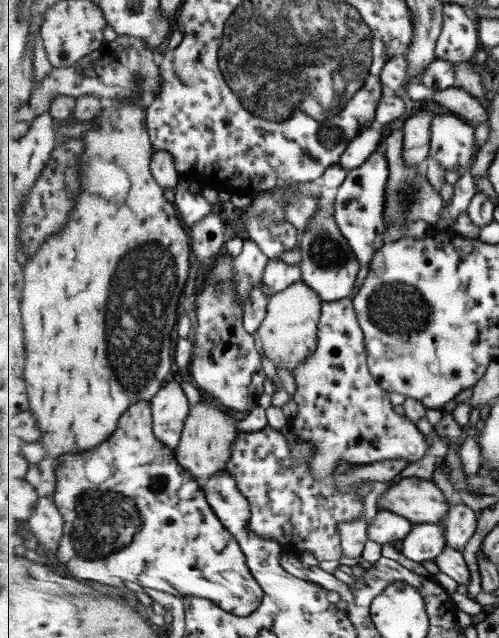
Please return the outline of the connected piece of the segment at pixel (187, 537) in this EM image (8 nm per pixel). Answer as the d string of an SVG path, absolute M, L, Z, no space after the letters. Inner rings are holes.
M139 400L135 402L128 411L122 415L117 431L108 440L100 444L97 448L92 448L82 453L66 453L62 457L62 463L57 469L57 489L53 494L57 509L62 513L64 522L64 532L58 552L56 554L59 562L63 564L69 574L76 579L94 580L106 584L110 587L121 587L122 582L135 582L141 587L154 588L166 592L175 591L180 596L198 596L198 598L214 601L226 612L232 612L236 616L248 616L261 606L265 592L253 577L253 573L247 564L245 552L241 549L234 535L225 527L218 518L217 513L210 506L203 488L203 483L198 482L178 461L174 450L166 447L161 440L157 439L153 431L153 409L150 401Z

